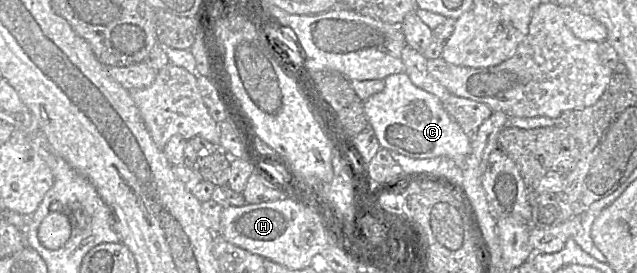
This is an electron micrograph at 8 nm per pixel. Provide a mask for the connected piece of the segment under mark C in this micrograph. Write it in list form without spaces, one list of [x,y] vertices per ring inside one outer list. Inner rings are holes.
[[[406,73],[384,79],[384,89],[363,101],[364,112],[381,148],[415,159],[448,157],[464,170],[471,138],[447,113],[442,100],[415,86]]]

